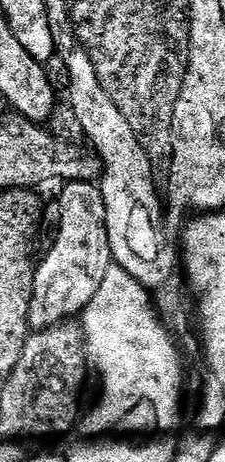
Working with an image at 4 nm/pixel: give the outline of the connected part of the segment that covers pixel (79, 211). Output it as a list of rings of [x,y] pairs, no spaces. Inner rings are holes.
[[[67,182],[61,187],[62,219],[54,247],[46,259],[37,263],[35,292],[32,295],[30,325],[34,330],[46,330],[67,320],[74,320],[100,292],[104,272],[112,264],[110,241],[106,227],[106,208],[101,189],[93,182]]]

